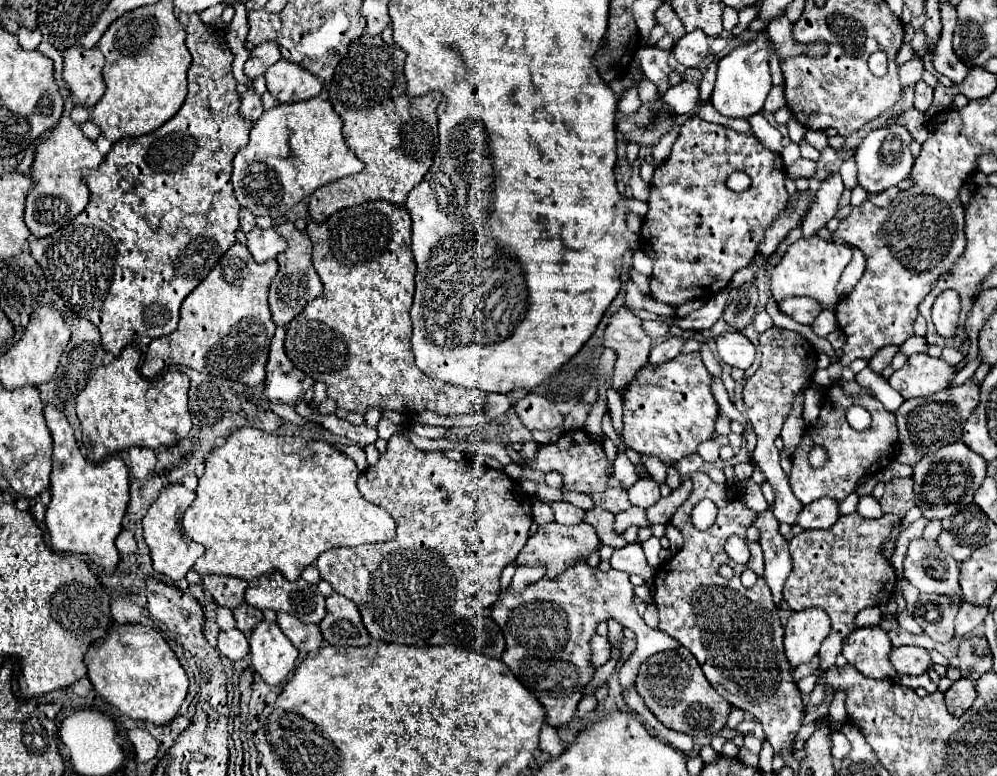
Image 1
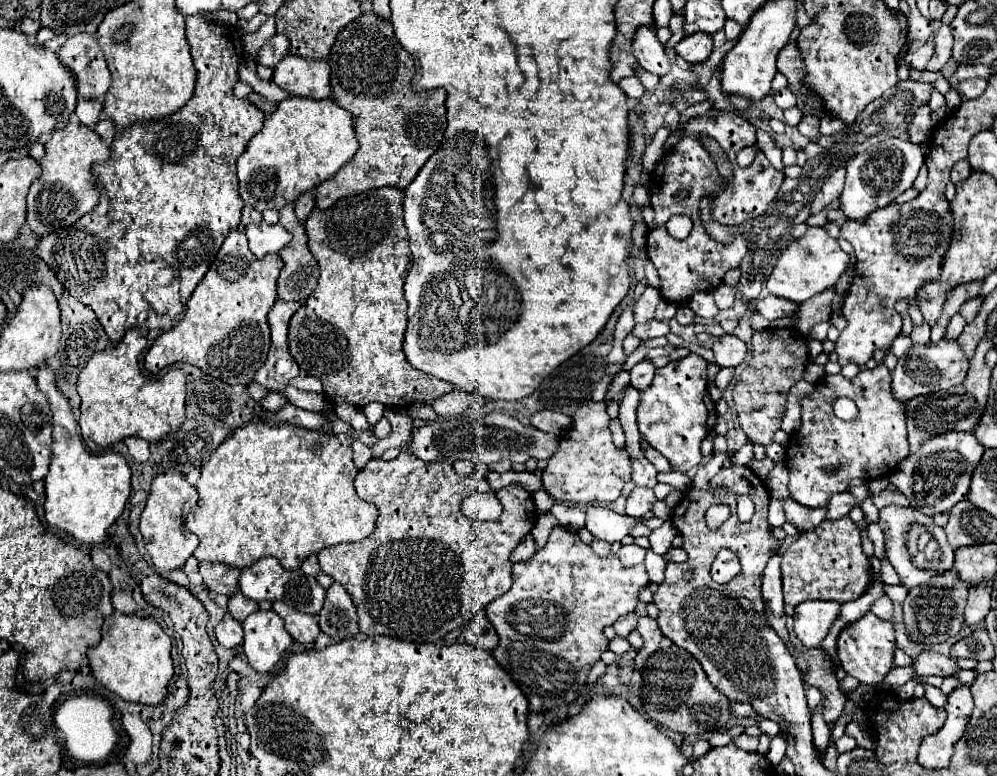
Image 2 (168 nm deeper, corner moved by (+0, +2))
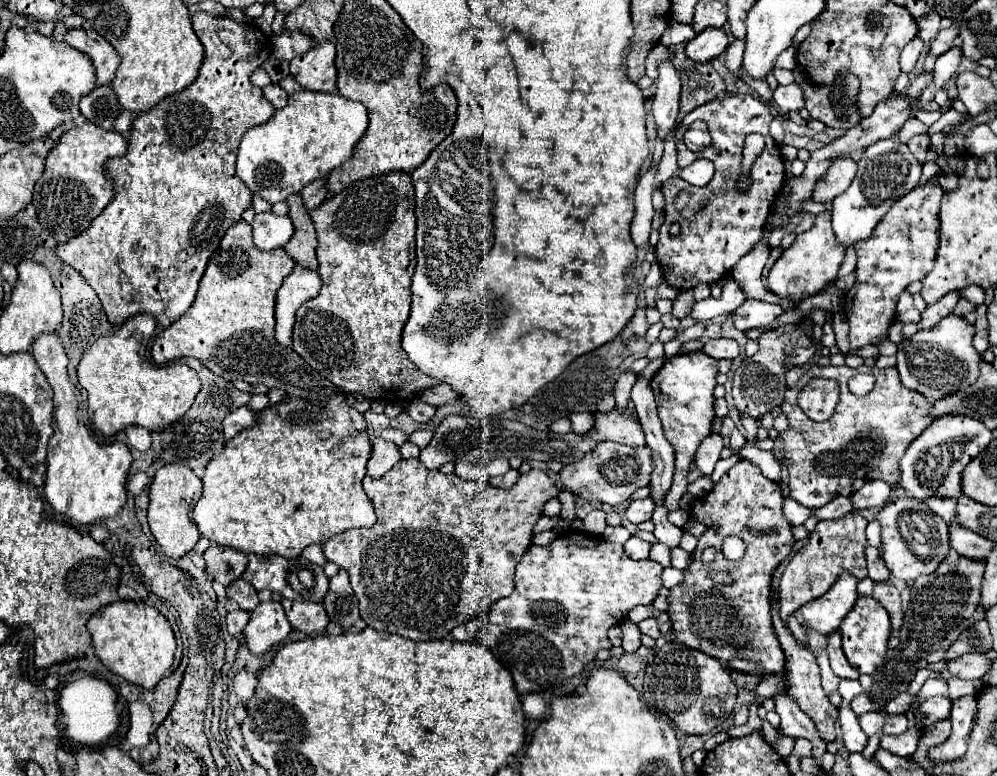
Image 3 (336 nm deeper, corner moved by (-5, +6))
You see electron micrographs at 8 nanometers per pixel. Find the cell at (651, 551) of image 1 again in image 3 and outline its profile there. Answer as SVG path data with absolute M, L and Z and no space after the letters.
M665 567L661 577L663 577L665 587L675 587L675 585L679 585L683 581L683 573L679 569L675 569L675 567Z

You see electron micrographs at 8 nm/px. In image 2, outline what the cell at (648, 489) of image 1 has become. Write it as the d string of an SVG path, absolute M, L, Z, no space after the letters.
M636 487L632 491L632 495L628 497L628 503L626 503L626 515L632 515L632 517L644 517L650 509L652 509L652 503L656 501L654 497L654 491L652 489L646 489L646 487Z

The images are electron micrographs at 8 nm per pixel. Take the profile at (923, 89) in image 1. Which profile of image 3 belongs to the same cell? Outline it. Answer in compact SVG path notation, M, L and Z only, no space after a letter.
M915 135L907 145L909 145L911 153L913 153L921 163L925 163L925 155L927 155L927 149L929 149L929 135Z

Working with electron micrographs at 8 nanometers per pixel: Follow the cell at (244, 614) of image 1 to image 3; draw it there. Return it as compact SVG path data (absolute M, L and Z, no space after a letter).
M237 579L235 583L231 583L227 587L227 597L233 599L243 611L249 611L249 613L259 605L257 591L251 587L251 583L247 583L243 579Z

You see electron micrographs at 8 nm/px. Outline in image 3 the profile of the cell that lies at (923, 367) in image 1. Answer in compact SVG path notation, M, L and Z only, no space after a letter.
M949 315L947 319L941 319L937 327L929 331L917 331L913 337L903 339L897 351L897 371L901 375L901 383L913 391L919 391L929 401L941 399L951 391L959 391L959 387L971 385L979 377L981 359L971 345L973 333L975 327L963 317Z

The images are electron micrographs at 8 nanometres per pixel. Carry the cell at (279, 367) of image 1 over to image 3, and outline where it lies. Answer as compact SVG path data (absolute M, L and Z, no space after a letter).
M295 267L293 273L285 279L283 287L277 293L275 301L275 339L283 349L293 349L293 325L295 325L295 311L305 301L313 299L321 289L321 277L317 271L309 271L303 267Z

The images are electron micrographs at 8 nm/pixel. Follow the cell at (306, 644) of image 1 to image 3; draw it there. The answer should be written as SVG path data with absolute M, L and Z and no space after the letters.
M281 599L285 615L293 629L303 631L305 635L321 635L329 623L325 607L321 603L307 603L307 601L291 601Z

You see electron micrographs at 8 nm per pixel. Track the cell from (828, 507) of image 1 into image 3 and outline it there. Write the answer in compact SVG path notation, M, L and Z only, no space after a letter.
M867 481L859 491L855 491L849 499L853 503L855 511L873 507L873 505L885 505L891 493L891 485L885 481Z

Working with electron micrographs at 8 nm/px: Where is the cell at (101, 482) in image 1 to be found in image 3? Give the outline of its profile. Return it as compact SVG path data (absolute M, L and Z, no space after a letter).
M39 335L37 343L33 345L31 355L35 357L37 365L45 373L49 385L53 387L53 435L49 439L47 451L47 479L45 479L45 499L49 505L65 515L67 519L83 525L91 525L99 519L115 517L121 507L127 503L127 475L133 463L131 451L125 443L113 441L109 445L99 445L91 439L87 427L79 423L79 412L83 408L81 393L67 375L67 355L63 351L61 339L51 335Z

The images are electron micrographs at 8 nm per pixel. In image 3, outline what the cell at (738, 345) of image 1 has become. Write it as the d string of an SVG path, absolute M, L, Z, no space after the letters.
M713 339L705 343L703 351L715 359L735 359L739 355L739 343L735 339Z

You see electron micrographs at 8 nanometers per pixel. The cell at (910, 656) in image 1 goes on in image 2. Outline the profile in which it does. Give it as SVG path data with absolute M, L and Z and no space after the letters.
M934 651L920 653L914 659L912 667L916 669L916 675L938 675L938 677L952 677L960 671L958 661Z

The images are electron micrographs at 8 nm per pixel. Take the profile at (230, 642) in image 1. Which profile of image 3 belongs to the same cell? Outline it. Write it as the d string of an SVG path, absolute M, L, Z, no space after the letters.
M235 609L231 613L227 613L227 631L231 637L241 637L245 625L249 621L249 613L243 609Z

